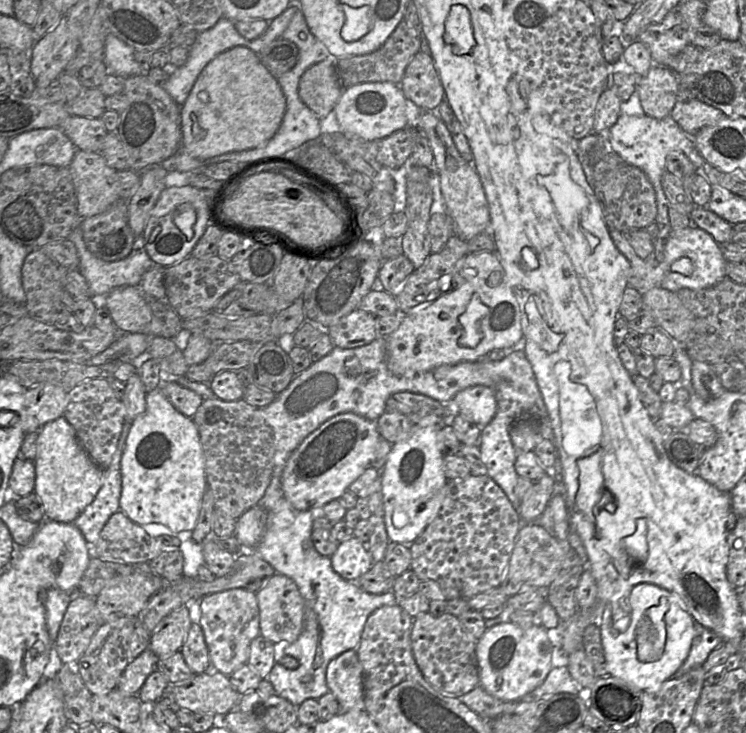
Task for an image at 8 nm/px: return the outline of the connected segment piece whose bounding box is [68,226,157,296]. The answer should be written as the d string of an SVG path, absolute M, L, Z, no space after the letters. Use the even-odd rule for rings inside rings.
M81 226L76 227L68 239L74 243L79 256L79 271L86 279L91 295L105 296L113 289L122 286L138 286L143 274L155 264L149 257L143 235L136 237L132 251L122 260L108 262L94 256L86 247Z

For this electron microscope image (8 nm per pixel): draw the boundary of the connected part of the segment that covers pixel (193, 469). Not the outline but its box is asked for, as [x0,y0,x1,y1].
[120,387,208,533]

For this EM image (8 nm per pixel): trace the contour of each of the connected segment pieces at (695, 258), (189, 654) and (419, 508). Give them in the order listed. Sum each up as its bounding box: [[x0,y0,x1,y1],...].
[[664,224,726,290],[180,622,211,674],[380,426,446,545]]

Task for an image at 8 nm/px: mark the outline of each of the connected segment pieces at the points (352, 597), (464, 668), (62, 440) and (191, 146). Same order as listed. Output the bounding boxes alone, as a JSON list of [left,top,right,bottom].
[[253,463,397,706],[411,611,480,698],[34,416,103,523],[180,46,286,160]]

